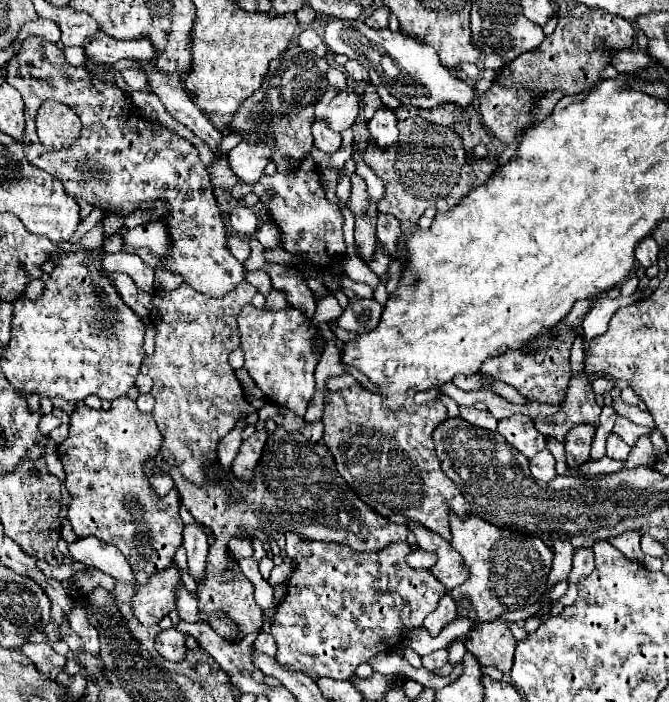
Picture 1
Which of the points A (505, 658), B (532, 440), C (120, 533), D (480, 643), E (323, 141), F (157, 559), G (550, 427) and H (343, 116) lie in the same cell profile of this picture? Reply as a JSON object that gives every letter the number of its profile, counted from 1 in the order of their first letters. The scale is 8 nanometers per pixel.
{"A":1,"B":2,"C":3,"D":1,"E":4,"F":3,"G":5,"H":6}

